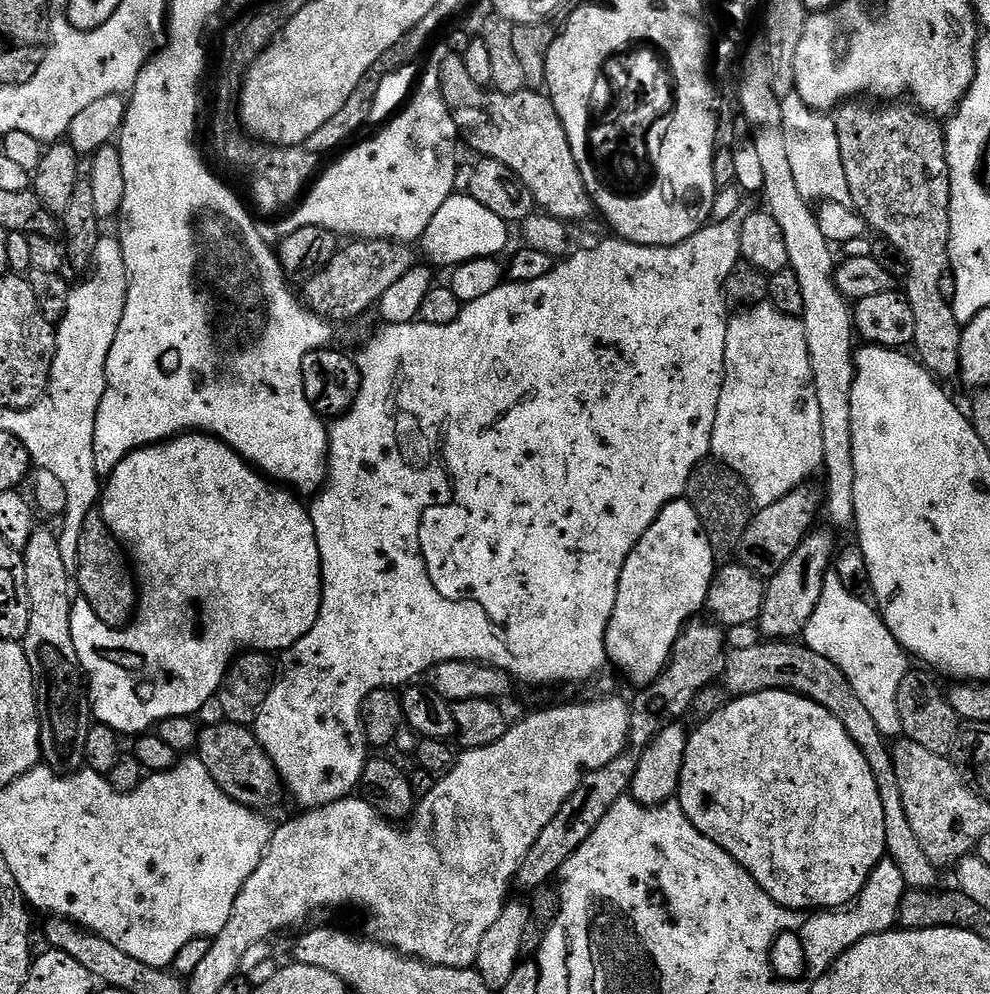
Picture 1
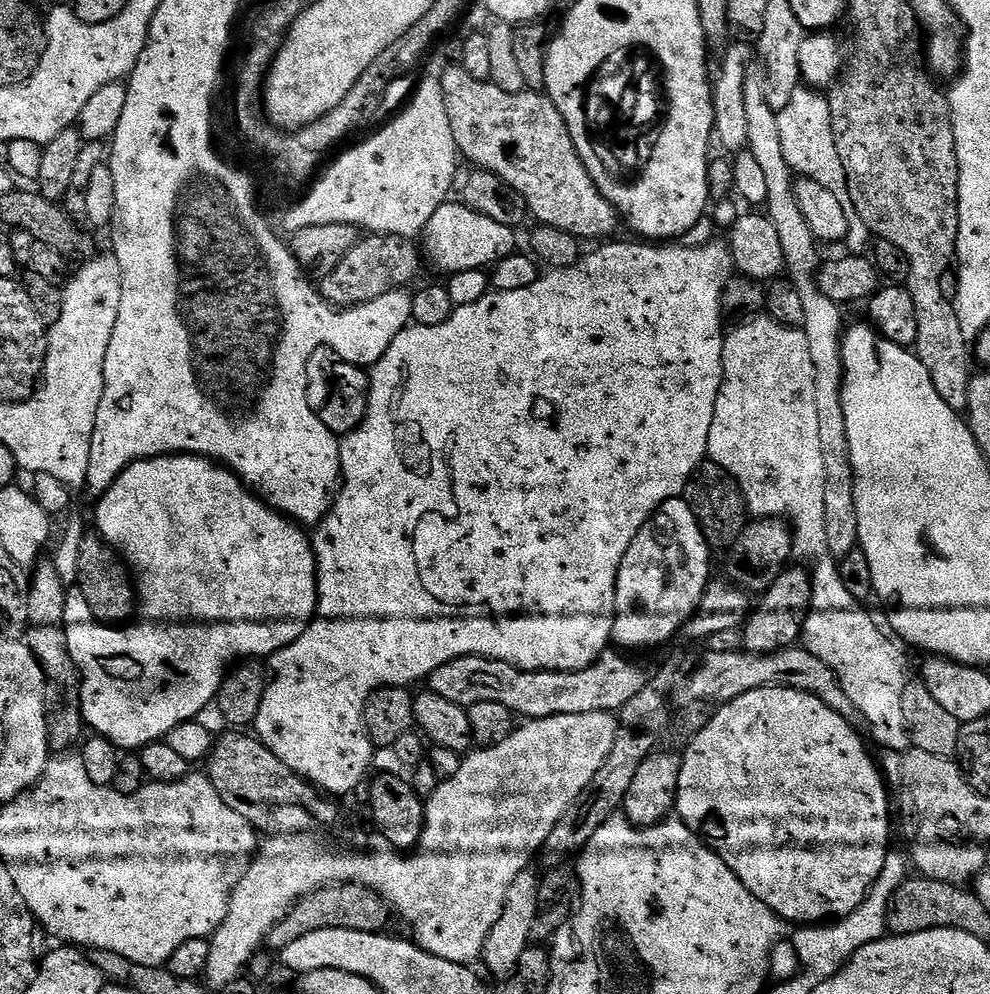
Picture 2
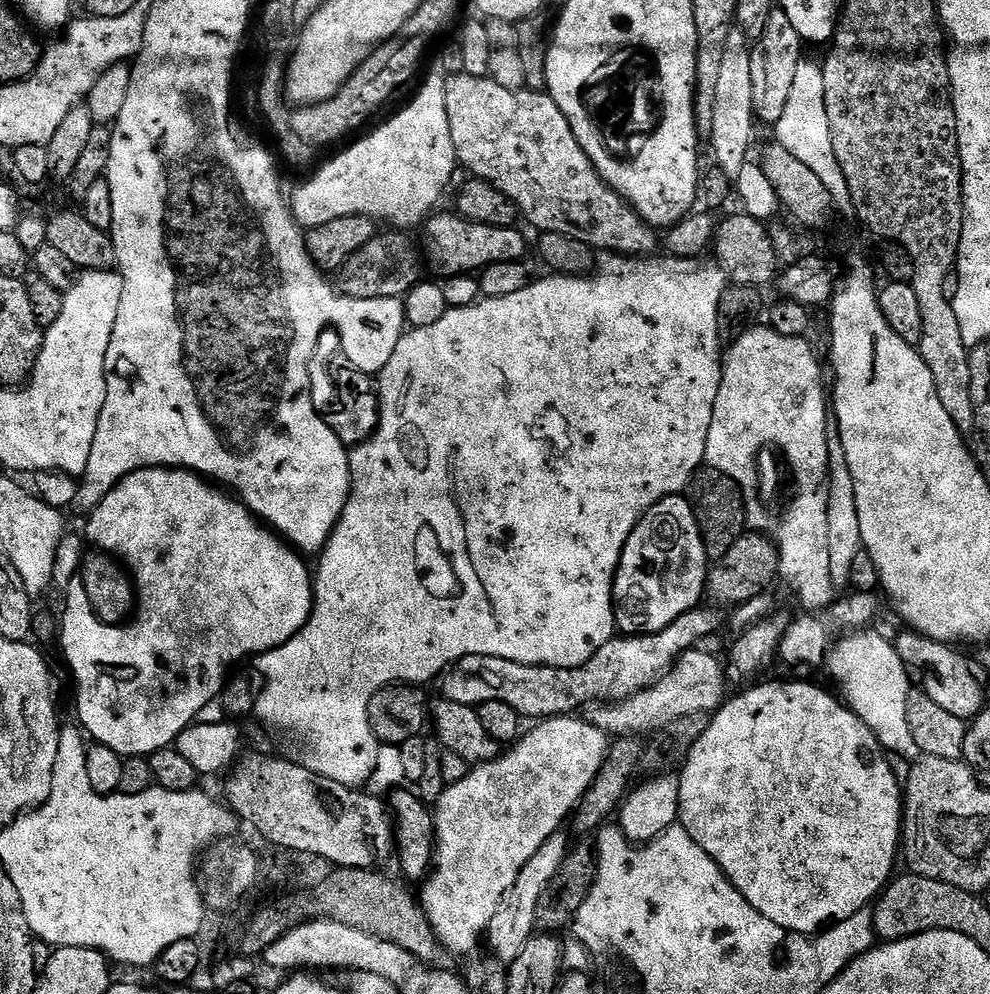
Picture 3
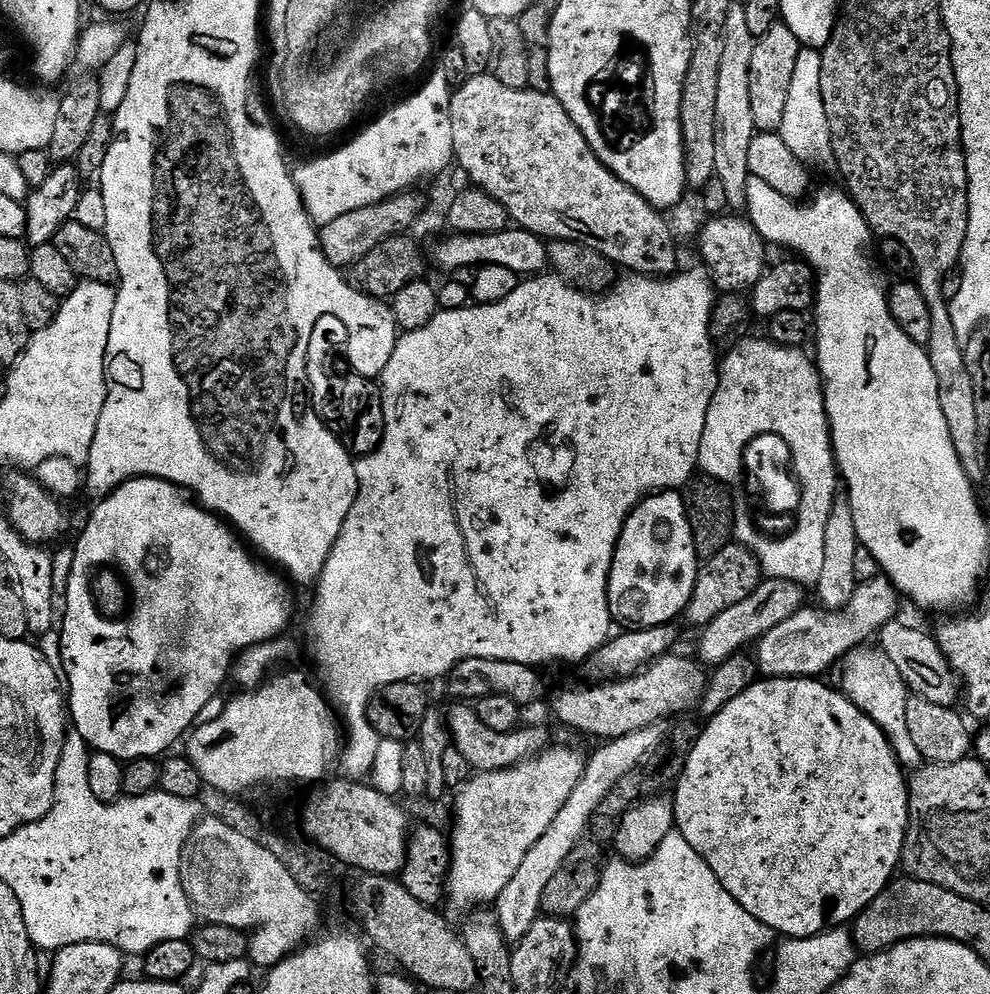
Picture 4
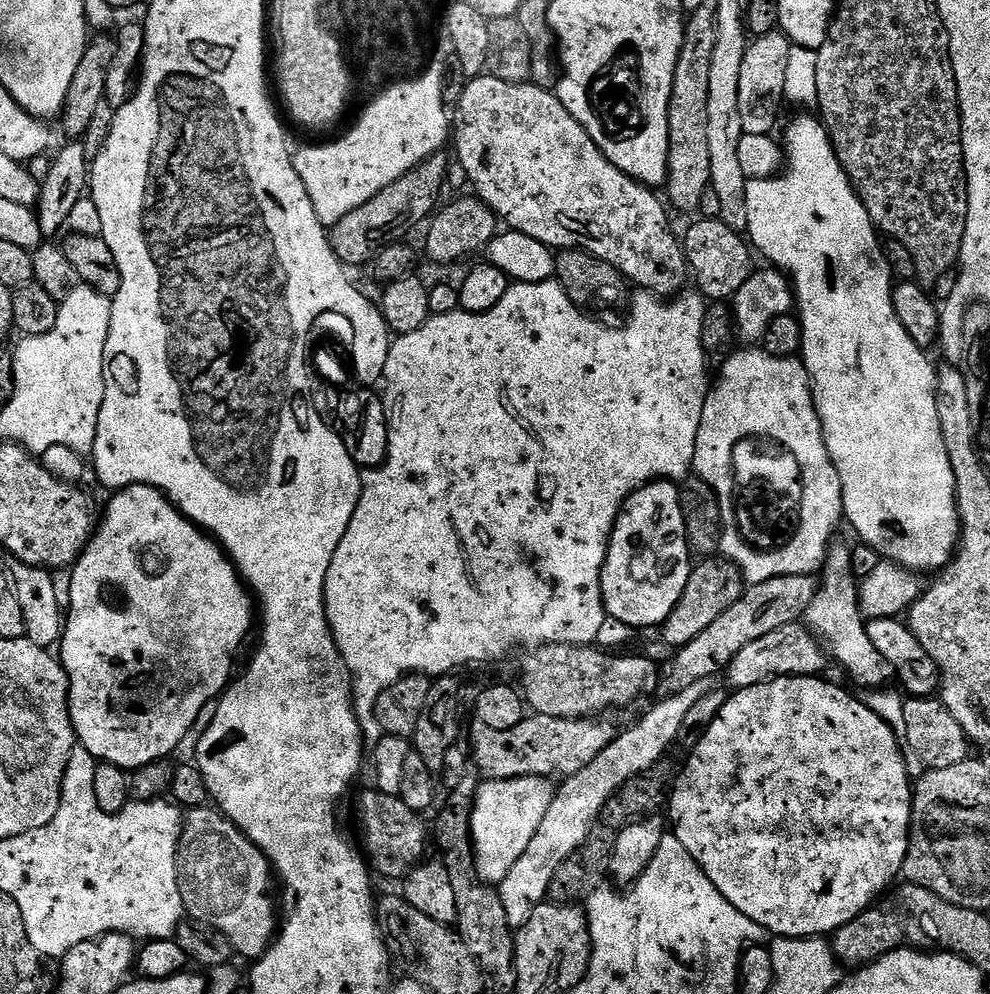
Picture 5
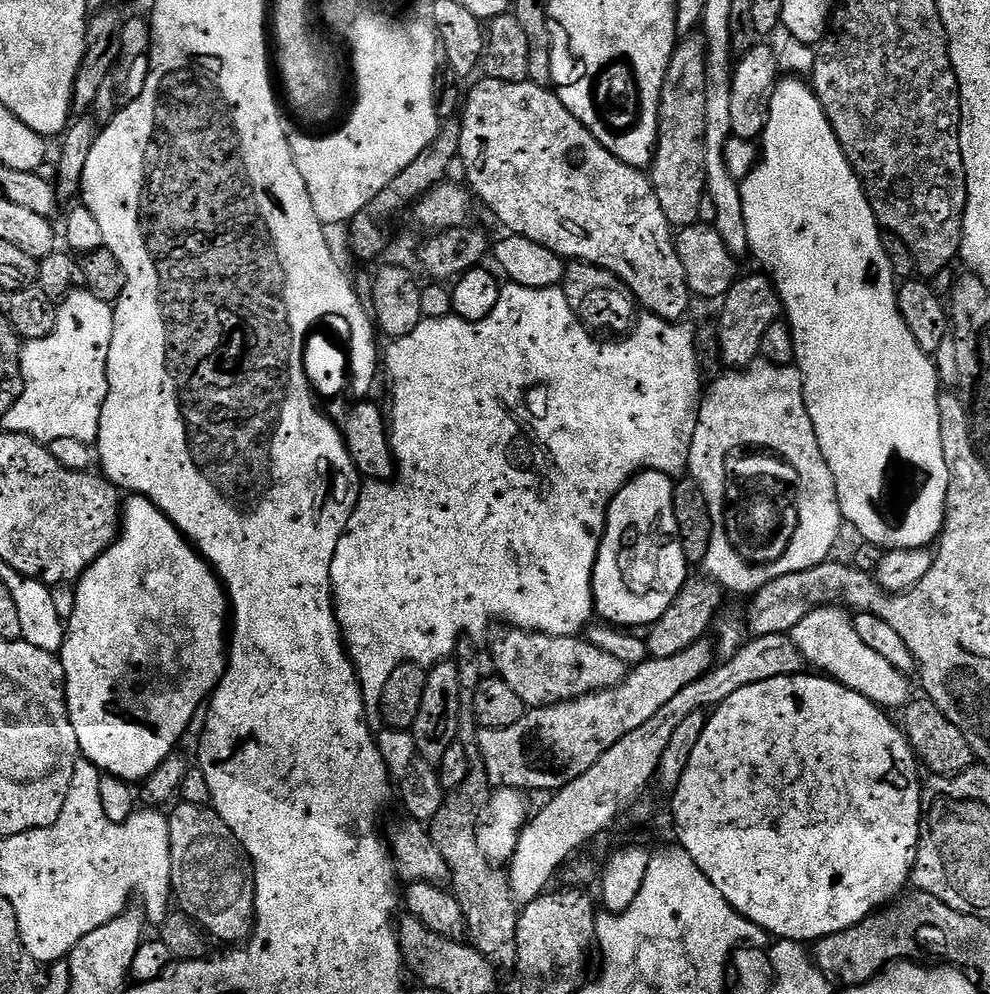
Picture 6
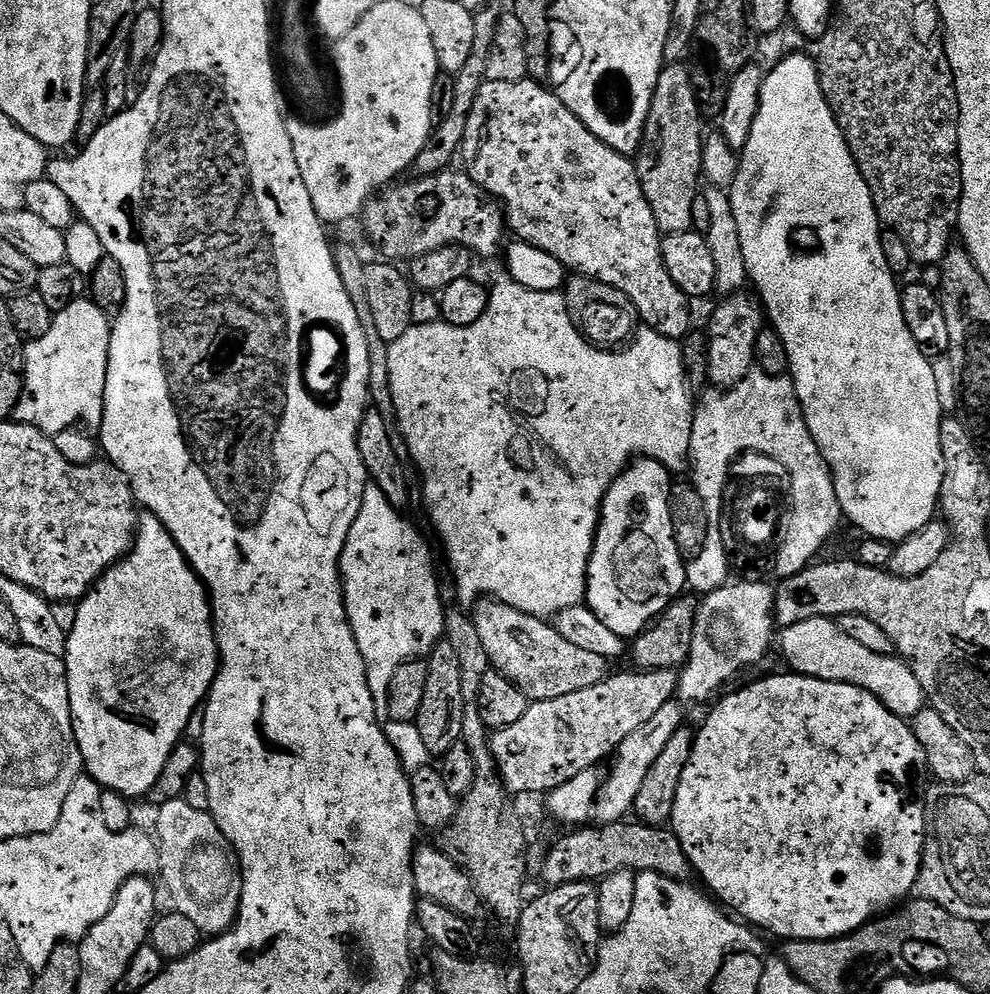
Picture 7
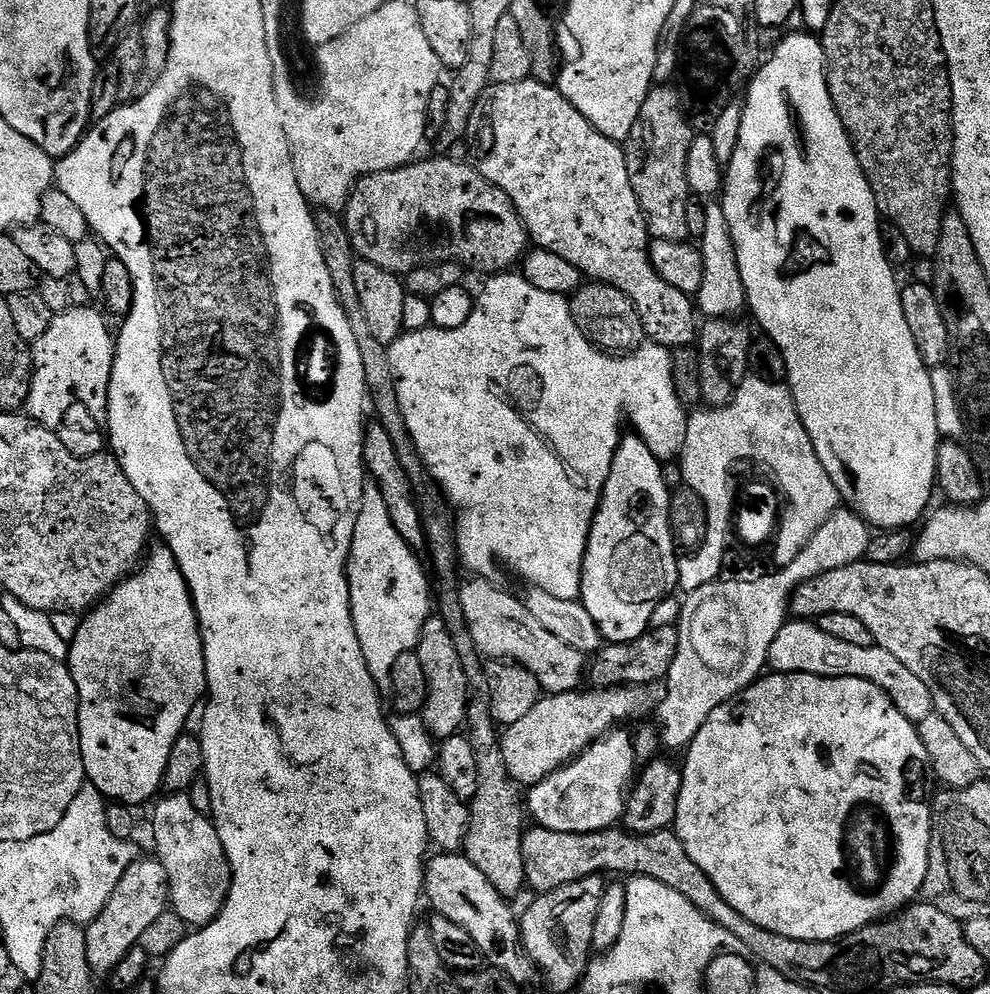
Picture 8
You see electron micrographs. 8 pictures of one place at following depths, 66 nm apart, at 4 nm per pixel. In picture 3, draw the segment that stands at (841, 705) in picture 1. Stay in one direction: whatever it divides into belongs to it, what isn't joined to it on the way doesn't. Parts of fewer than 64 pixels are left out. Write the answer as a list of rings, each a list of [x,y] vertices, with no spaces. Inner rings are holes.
[[[696,647],[682,653],[665,676],[625,700],[597,703],[589,707],[586,719],[609,738],[638,738],[642,732],[655,734],[686,714],[715,713],[725,703],[726,668],[720,656],[702,654]]]

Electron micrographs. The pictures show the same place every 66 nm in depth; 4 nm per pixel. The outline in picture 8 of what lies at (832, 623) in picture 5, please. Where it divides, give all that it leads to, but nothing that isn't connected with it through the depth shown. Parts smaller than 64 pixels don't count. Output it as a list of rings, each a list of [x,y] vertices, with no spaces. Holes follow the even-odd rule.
[[[796,618],[785,623],[774,646],[770,646],[768,663],[771,671],[776,674],[797,672],[811,676],[829,676],[832,680],[862,678],[883,690],[892,699],[894,706],[902,710],[905,718],[917,726],[934,715],[930,690],[926,690],[926,685],[914,674],[910,674],[910,670],[906,670],[906,666],[902,666],[902,662],[898,662],[894,654],[875,646],[863,648],[838,642],[838,638],[830,638],[830,634],[823,632],[816,622]]]

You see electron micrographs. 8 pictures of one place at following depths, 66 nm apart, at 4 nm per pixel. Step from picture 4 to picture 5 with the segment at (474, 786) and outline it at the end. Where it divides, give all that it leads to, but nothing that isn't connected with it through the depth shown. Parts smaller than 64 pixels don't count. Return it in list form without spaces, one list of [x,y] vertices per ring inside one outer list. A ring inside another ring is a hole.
[[[523,776],[513,780],[484,780],[476,791],[476,804],[472,808],[472,851],[474,871],[483,883],[499,886],[510,874],[514,862],[526,854],[542,818],[554,795],[554,784],[543,776]]]

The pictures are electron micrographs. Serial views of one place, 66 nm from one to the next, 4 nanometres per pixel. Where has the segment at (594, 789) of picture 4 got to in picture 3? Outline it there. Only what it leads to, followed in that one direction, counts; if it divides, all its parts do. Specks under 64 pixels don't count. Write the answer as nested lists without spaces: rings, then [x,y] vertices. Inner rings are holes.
[[[564,834],[552,836],[542,846],[542,850],[538,850],[538,854],[534,854],[534,858],[530,858],[530,862],[526,862],[526,866],[522,866],[522,874],[518,874],[514,886],[510,886],[510,890],[506,890],[502,902],[498,902],[498,910],[494,910],[494,918],[490,918],[486,944],[492,947],[491,955],[501,964],[505,966],[513,964],[518,958],[518,954],[522,954],[522,950],[526,950],[526,942],[537,931],[538,894],[542,894],[542,890],[550,883],[550,878],[554,878],[554,874],[558,874],[560,864],[569,851],[570,845]]]

